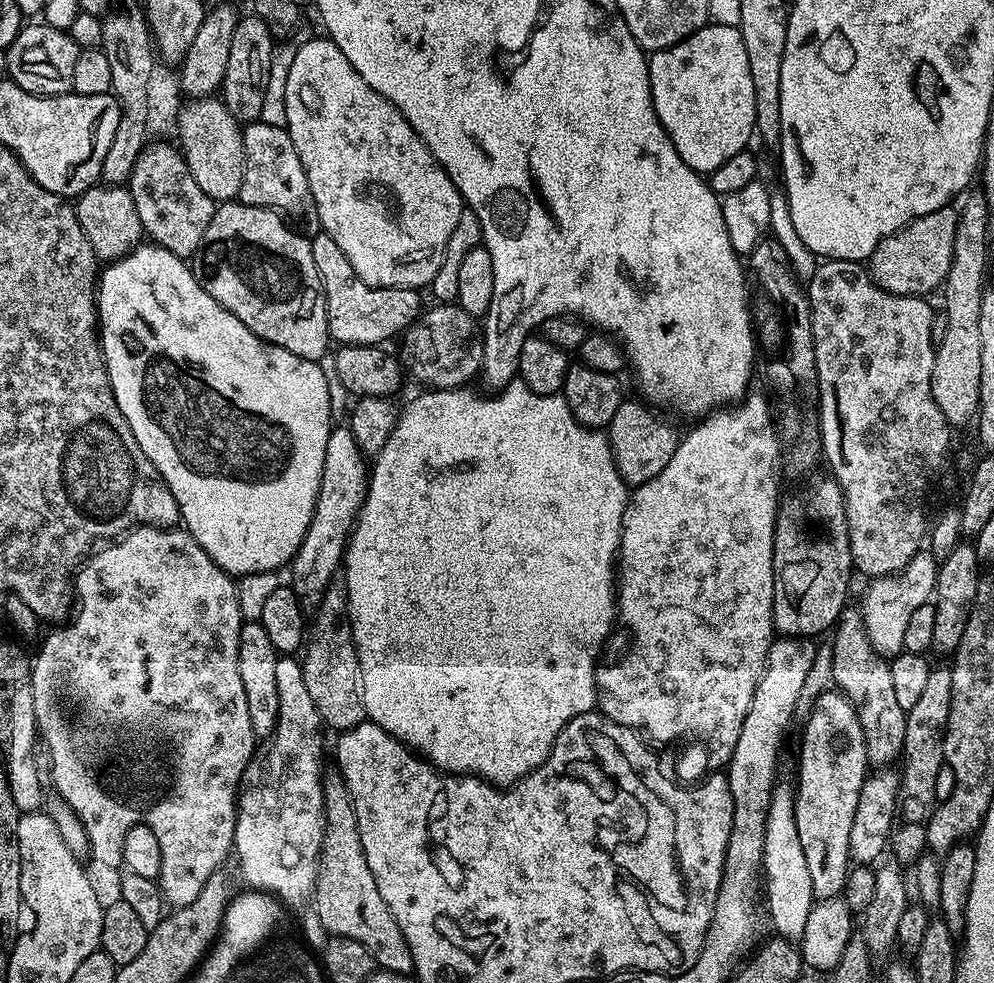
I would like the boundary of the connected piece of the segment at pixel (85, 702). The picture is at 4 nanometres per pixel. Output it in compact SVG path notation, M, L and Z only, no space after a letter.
M137 526L123 533L115 542L105 543L101 548L104 548L101 552L93 551L81 563L78 571L75 573L74 592L78 597L78 603L75 605L70 619L63 626L53 627L56 629L41 642L36 656L34 652L34 655L31 657L36 730L43 747L44 744L48 747L48 764L52 767L52 780L56 783L57 790L60 791L59 799L78 814L79 820L86 830L91 859L95 863L101 864L103 868L109 870L115 869L115 864L119 865L121 863L122 838L126 838L126 830L135 824L150 826L150 830L154 830L154 834L158 837L158 840L176 840L176 836L180 836L180 864L184 864L184 872L188 872L188 860L192 860L192 872L188 872L188 876L192 876L192 896L198 898L198 890L202 890L202 886L208 881L208 877L219 869L216 867L223 862L224 855L227 852L229 855L233 851L236 839L236 810L238 807L238 789L241 787L240 779L243 778L244 771L247 770L248 763L252 760L252 751L255 750L256 744L258 744L258 738L254 734L252 723L250 722L250 709L246 707L246 690L242 687L242 678L238 674L238 634L240 633L242 617L240 615L240 607L238 606L238 598L236 597L236 580L216 565L214 558L210 558L210 554L206 554L206 550L202 550L202 546L198 546L196 539L187 530L181 530L176 526L171 528Z

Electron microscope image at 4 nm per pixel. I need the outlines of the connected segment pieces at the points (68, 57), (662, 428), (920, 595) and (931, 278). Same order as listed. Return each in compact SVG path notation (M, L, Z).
M28 24L21 27L12 45L6 49L8 56L7 75L22 90L39 96L62 96L72 91L74 66L81 48L63 27L51 28L48 24Z
M625 398L606 429L614 462L618 466L618 474L622 474L624 483L629 486L645 484L650 482L650 478L656 477L668 465L670 458L674 458L674 450L678 443L678 432L676 436L675 426L667 424L656 413L659 411L653 410L639 399L636 400Z
M921 550L916 553L908 565L894 576L877 576L858 601L862 618L866 622L866 634L878 655L885 658L897 656L904 651L906 626L918 606L929 603L936 591L936 570L938 562L931 551Z
M955 207L939 208L911 220L905 228L882 238L866 261L869 276L882 290L895 296L927 297L941 287L950 274L954 258L954 232L958 230L958 211Z

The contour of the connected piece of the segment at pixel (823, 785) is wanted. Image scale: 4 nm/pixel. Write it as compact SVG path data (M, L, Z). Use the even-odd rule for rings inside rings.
M839 690L824 692L812 704L812 713L804 724L804 733L800 736L800 777L794 780L796 790L796 821L798 822L798 838L802 841L802 850L806 850L806 866L810 869L812 895L817 901L828 900L832 896L841 895L844 883L850 871L850 828L854 826L854 810L858 810L858 794L862 794L862 782L870 775L870 765L866 758L866 738L862 734L862 722L858 722L858 714L854 706Z

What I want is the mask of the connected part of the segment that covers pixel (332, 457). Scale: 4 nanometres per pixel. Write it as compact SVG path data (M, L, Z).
M333 427L326 442L326 458L322 462L322 482L318 486L314 514L310 518L306 538L302 538L302 546L298 546L294 558L290 561L290 587L295 592L301 608L305 610L314 610L319 606L332 573L341 567L344 549L348 547L360 507L368 493L370 464L364 460L367 460L366 453L359 448L354 434L348 427Z

